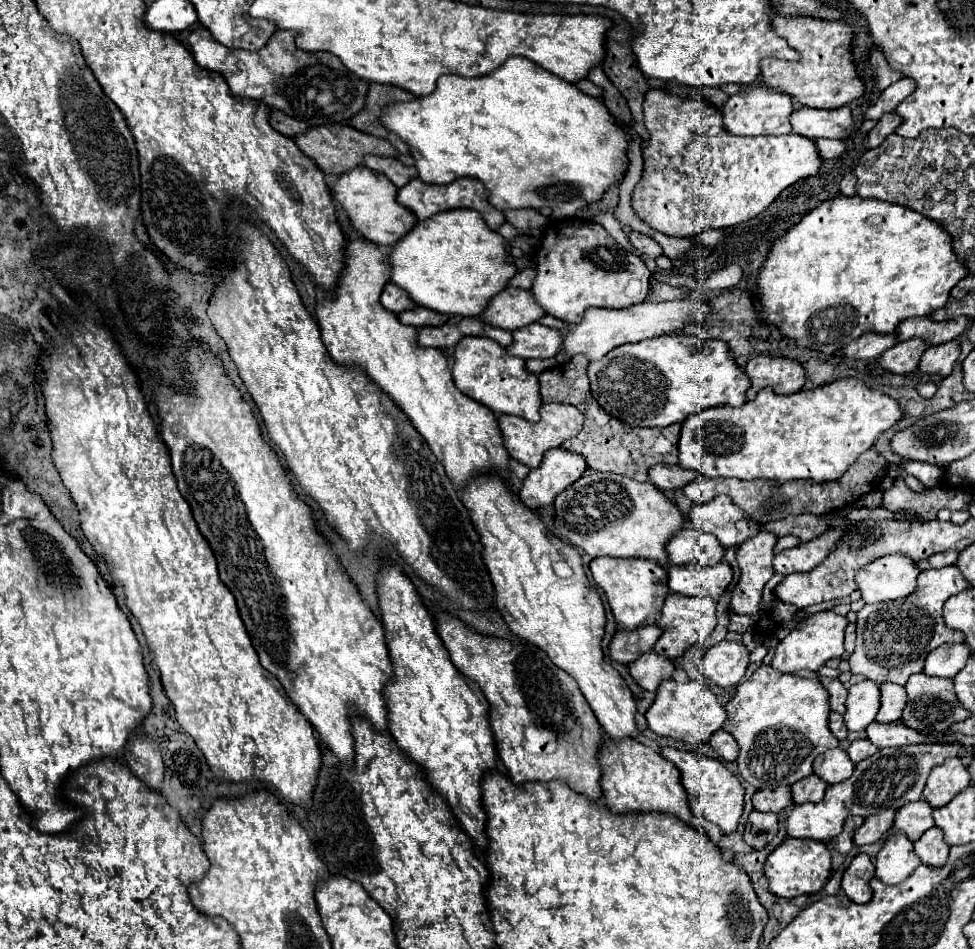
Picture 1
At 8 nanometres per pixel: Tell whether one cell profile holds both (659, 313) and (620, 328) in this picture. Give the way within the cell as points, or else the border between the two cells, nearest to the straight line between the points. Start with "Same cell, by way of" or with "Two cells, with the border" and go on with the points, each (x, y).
Same cell, by way of (639, 324)

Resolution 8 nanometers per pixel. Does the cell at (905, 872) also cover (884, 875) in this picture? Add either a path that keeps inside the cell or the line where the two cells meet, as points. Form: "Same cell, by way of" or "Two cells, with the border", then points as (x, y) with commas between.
Same cell, by way of (894, 869)

